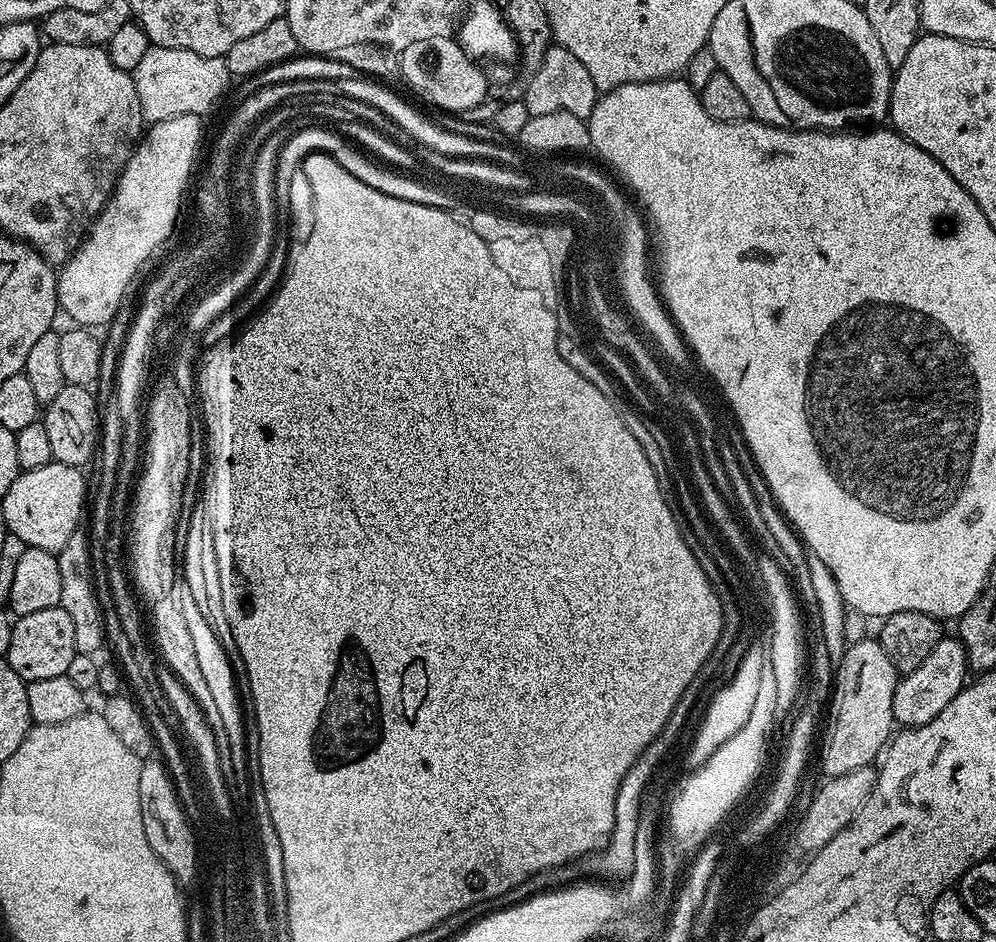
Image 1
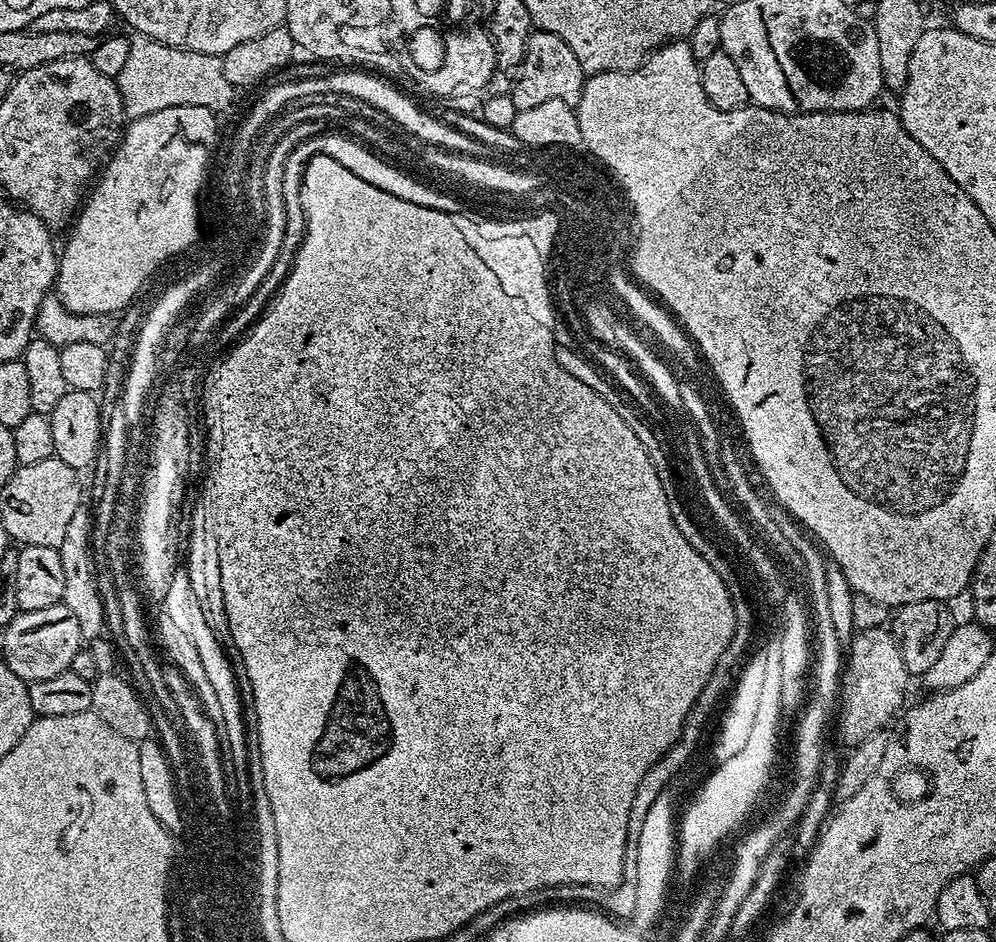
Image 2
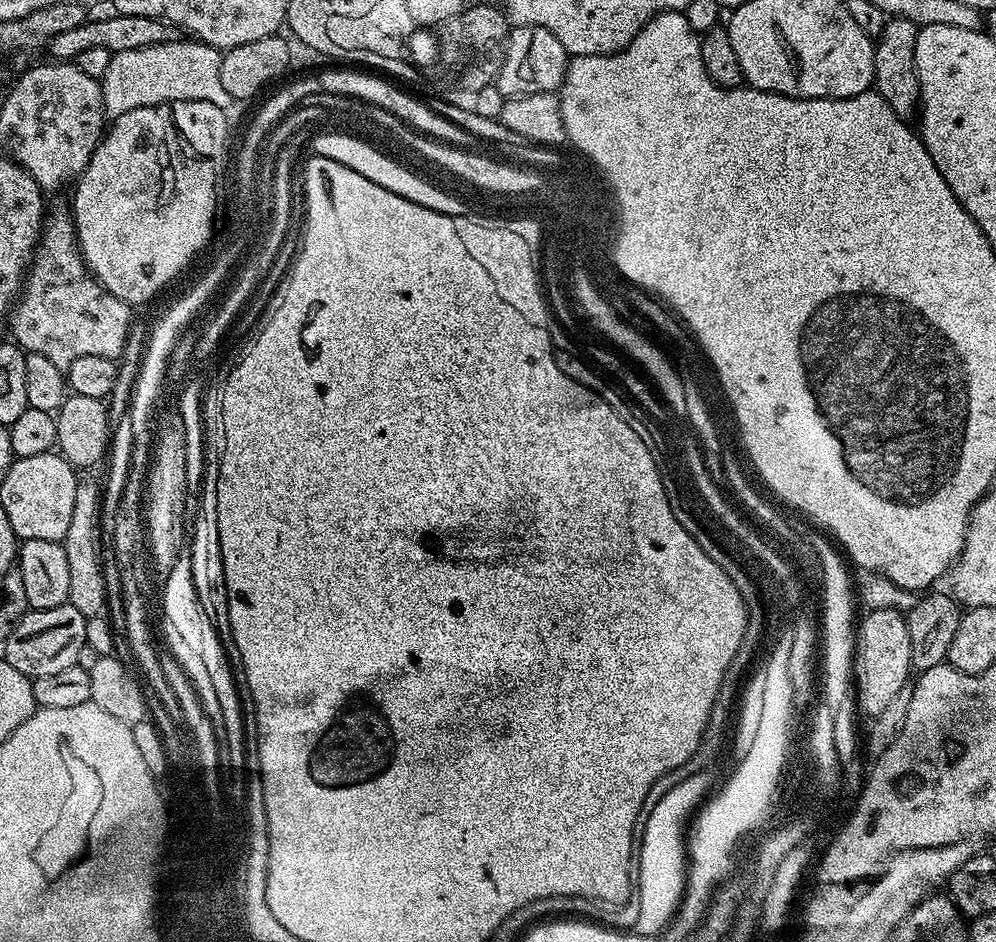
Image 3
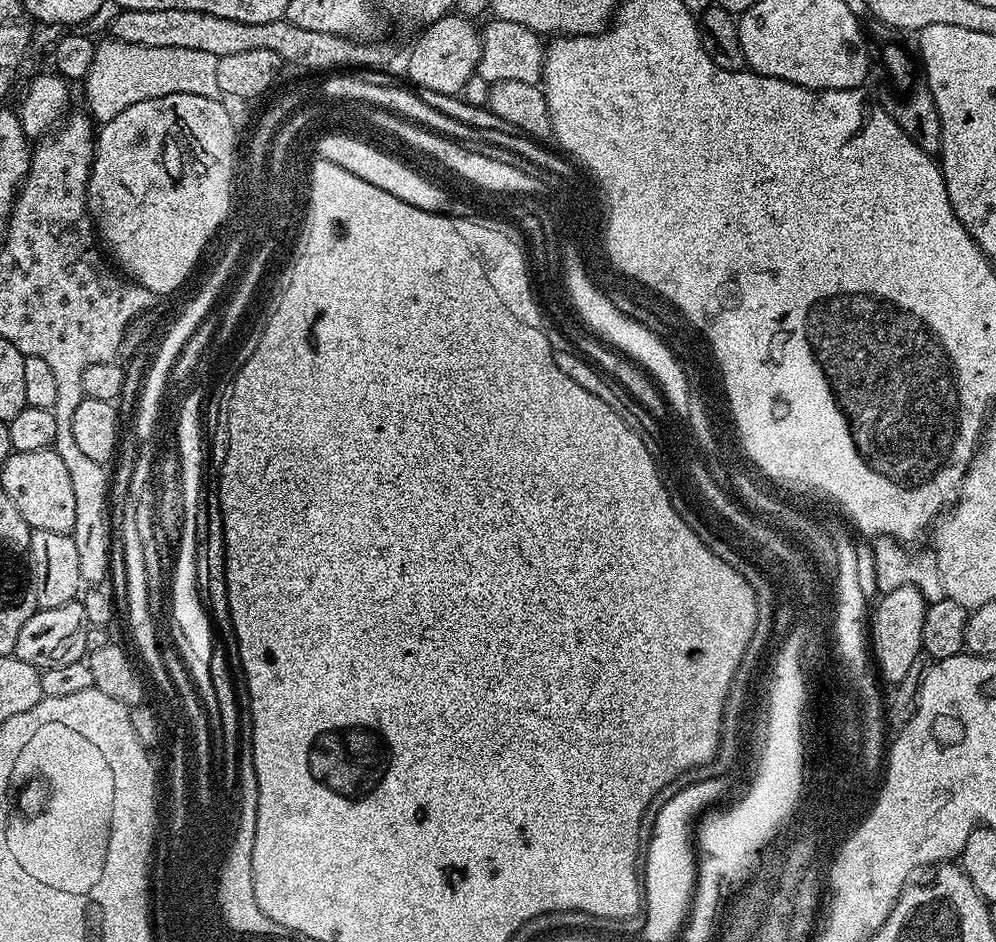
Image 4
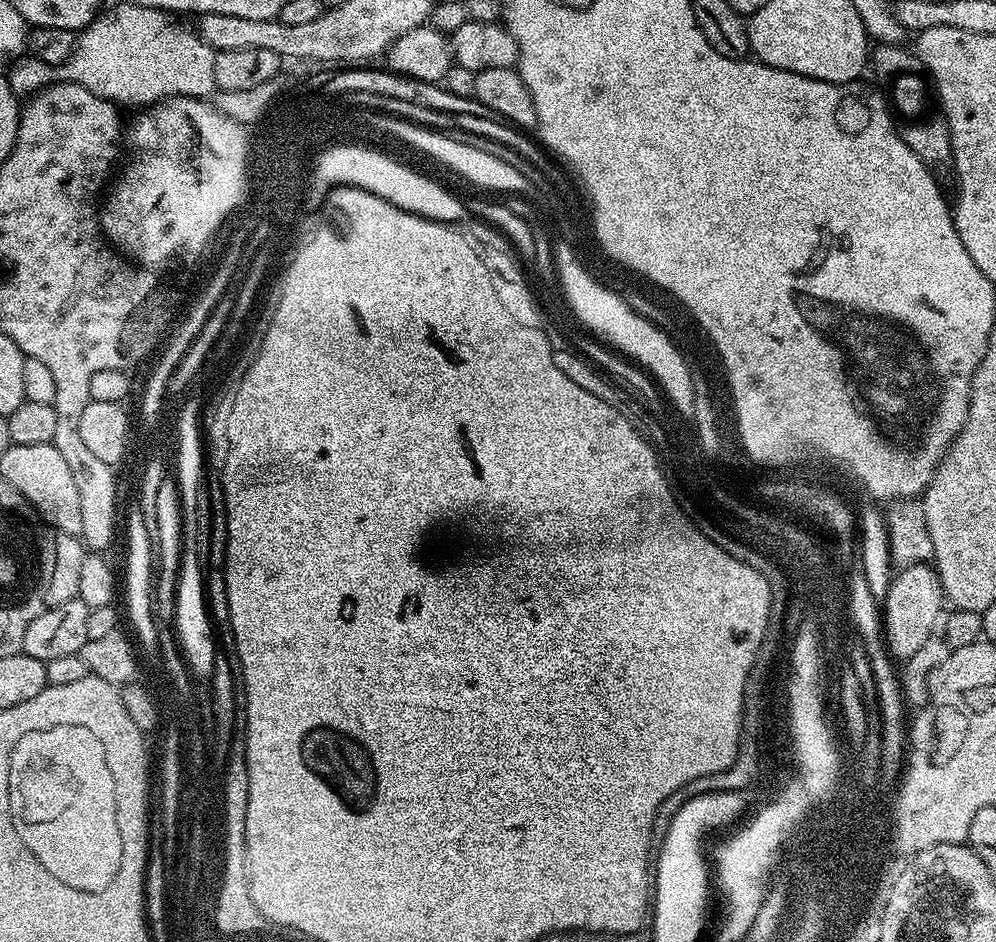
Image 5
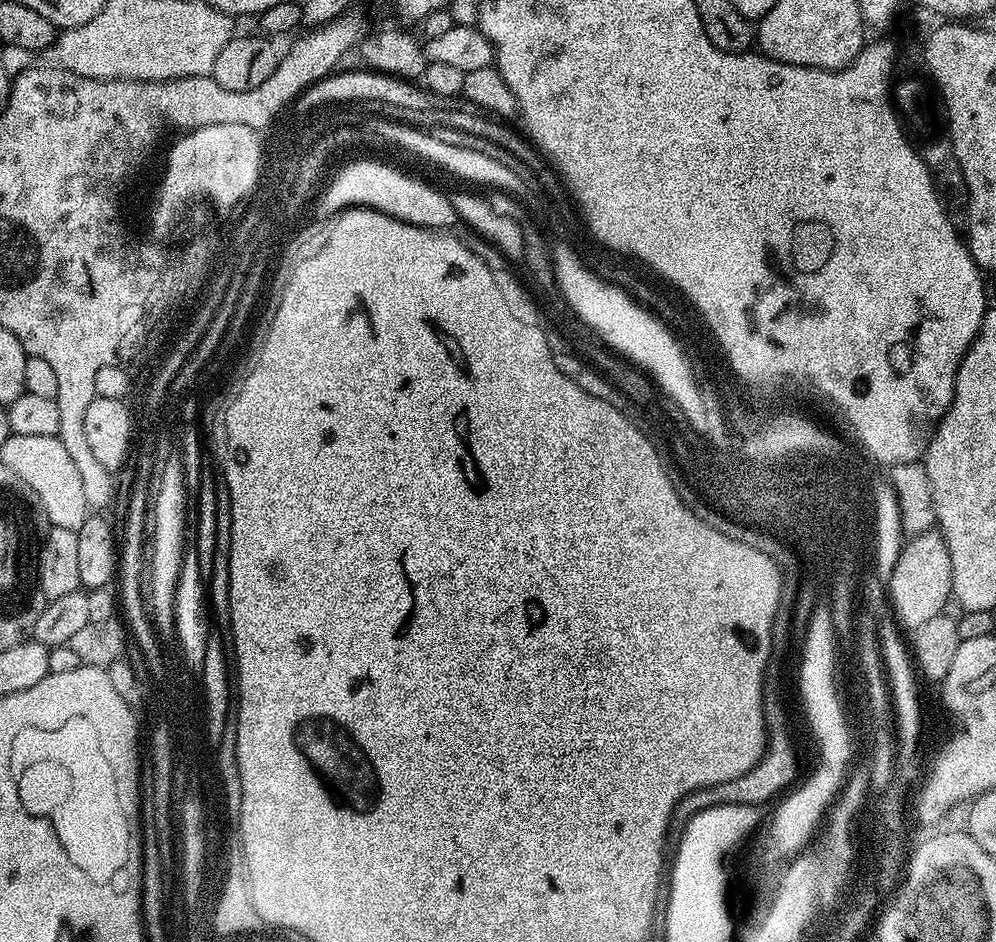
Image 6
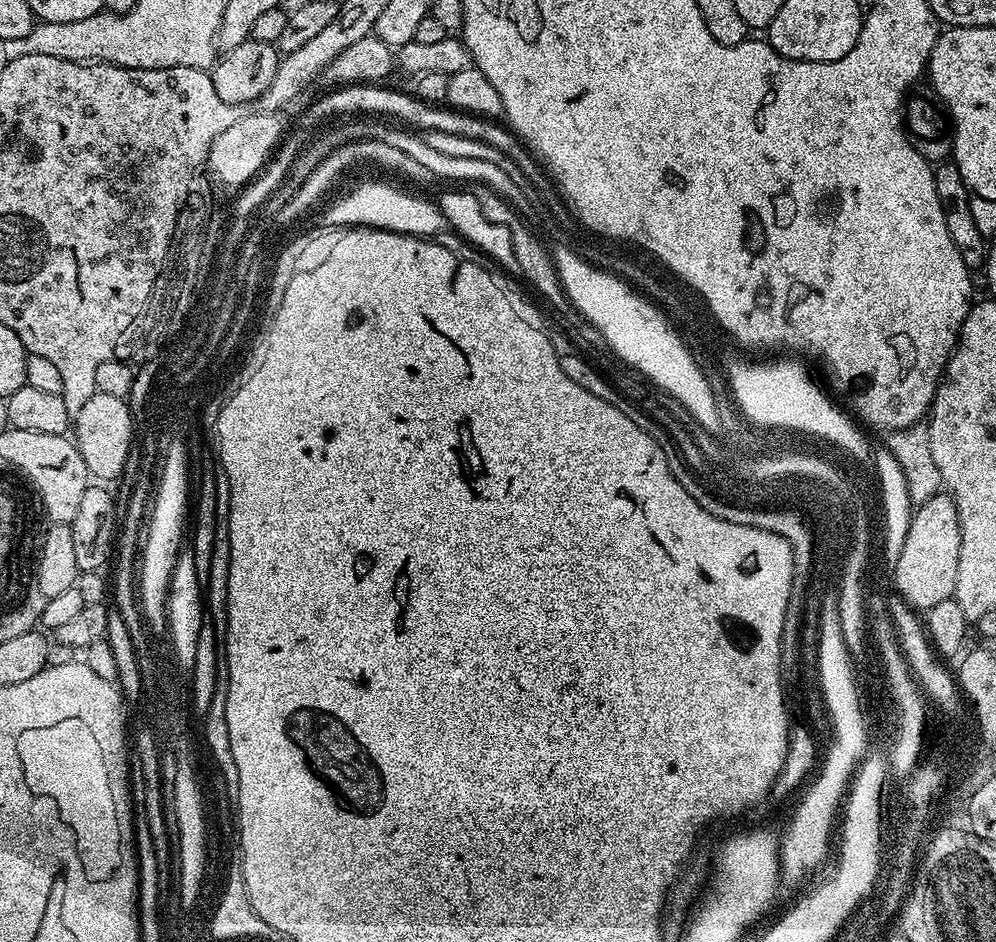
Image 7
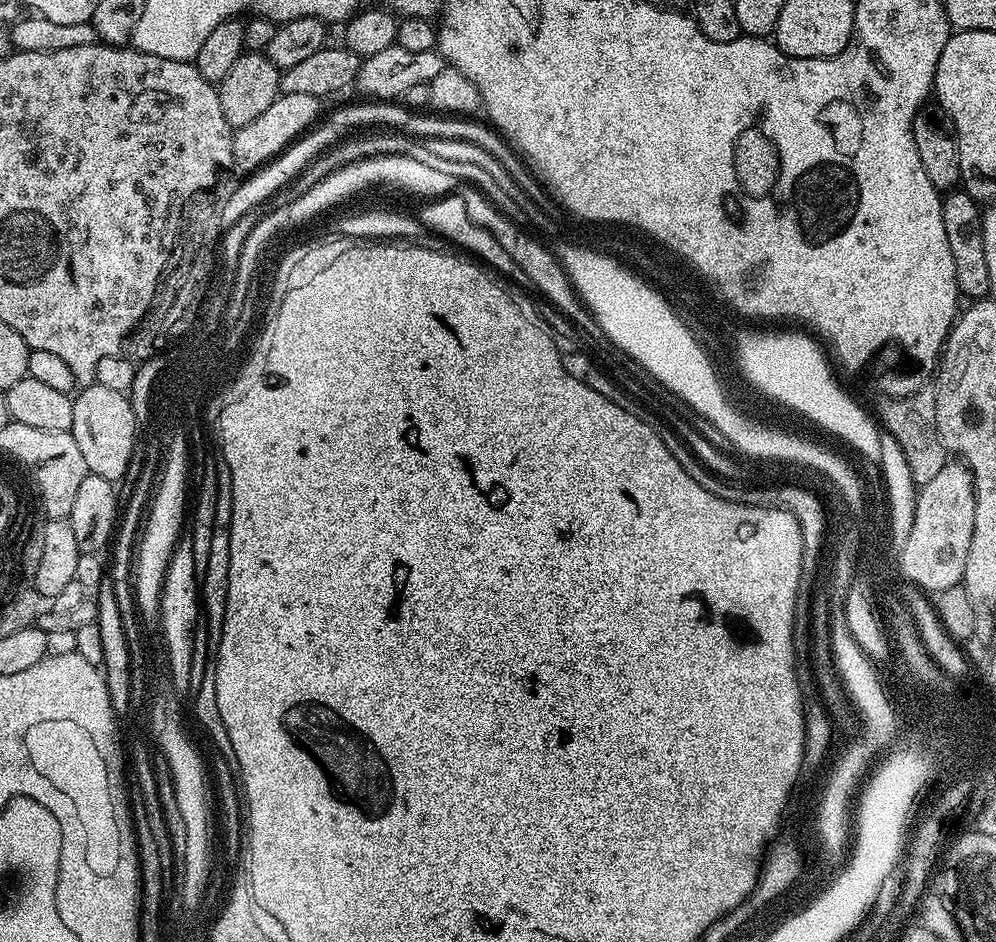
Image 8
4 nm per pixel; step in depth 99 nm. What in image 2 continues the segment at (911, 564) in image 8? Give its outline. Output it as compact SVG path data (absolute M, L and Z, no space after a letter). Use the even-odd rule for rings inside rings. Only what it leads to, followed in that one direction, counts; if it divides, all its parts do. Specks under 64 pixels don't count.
M887 627L862 630L853 635L851 644L846 648L846 663L840 674L838 697L840 736L848 746L862 742L876 732L885 731L889 727L887 724L896 715L896 719L901 715L908 683L910 677L906 662L902 662L902 650L898 650L898 642Z

